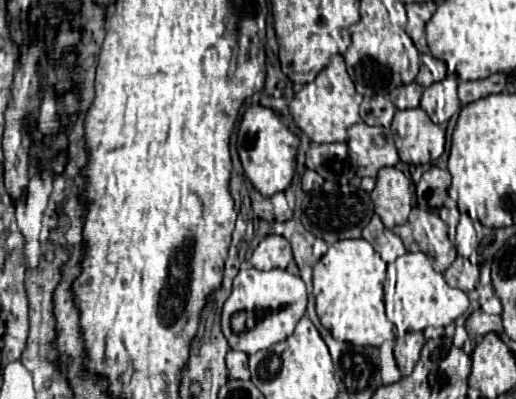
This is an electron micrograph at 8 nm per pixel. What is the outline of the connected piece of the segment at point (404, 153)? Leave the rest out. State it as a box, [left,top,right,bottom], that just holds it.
[392,108,444,164]

